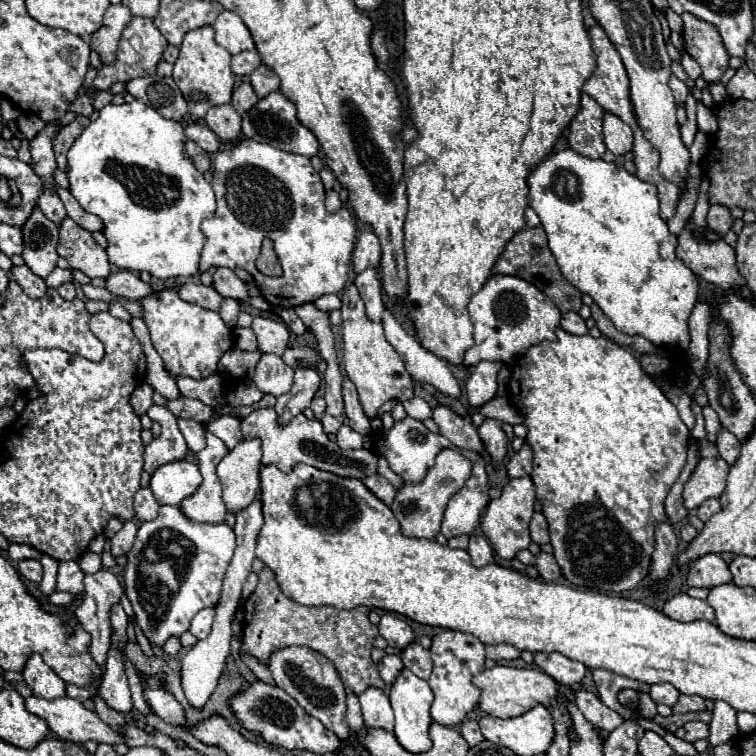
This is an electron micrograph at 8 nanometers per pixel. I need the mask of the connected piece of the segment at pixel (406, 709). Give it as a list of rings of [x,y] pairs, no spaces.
[[[402,669],[398,679],[390,687],[390,703],[392,703],[394,715],[396,715],[394,735],[396,735],[398,743],[410,753],[424,753],[432,747],[432,741],[428,737],[428,729],[432,725],[432,717],[430,717],[432,701],[434,701],[434,693],[432,693],[430,685],[424,679],[416,677],[410,669]]]

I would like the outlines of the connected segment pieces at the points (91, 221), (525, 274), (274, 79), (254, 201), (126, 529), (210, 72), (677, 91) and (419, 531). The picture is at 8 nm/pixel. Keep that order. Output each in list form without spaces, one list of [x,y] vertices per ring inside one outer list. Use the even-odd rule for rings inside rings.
[[[58,187],[58,193],[60,193],[60,197],[62,197],[62,201],[64,201],[64,205],[66,205],[66,211],[68,211],[68,215],[80,225],[80,227],[84,227],[84,229],[88,229],[90,233],[96,233],[96,231],[102,231],[102,219],[100,217],[96,217],[96,215],[92,215],[92,213],[88,213],[88,211],[84,211],[80,205],[78,205],[78,201],[72,197],[72,193],[70,191],[66,191],[66,189],[60,189]]]
[[[524,227],[524,229],[520,229],[520,231],[508,241],[508,245],[506,245],[504,253],[500,255],[500,259],[496,261],[492,273],[516,275],[516,277],[526,279],[528,283],[536,285],[542,293],[546,293],[562,313],[566,313],[566,311],[578,311],[578,309],[582,307],[582,301],[580,301],[580,295],[582,295],[582,293],[580,293],[572,283],[568,283],[568,281],[562,277],[562,273],[560,273],[560,269],[558,269],[558,265],[556,265],[556,261],[554,261],[554,255],[552,255],[550,249],[548,249],[546,233],[544,233],[542,227],[534,227],[534,229]]]
[[[264,63],[258,69],[252,71],[250,81],[252,81],[252,87],[254,87],[254,91],[256,91],[258,97],[266,97],[268,93],[280,89],[278,75],[272,69],[268,69]]]
[[[242,139],[236,147],[216,153],[212,187],[218,207],[214,217],[202,223],[206,243],[200,257],[200,271],[208,271],[210,267],[244,269],[254,277],[262,297],[274,307],[298,307],[304,303],[312,303],[322,295],[342,291],[348,281],[350,259],[356,241],[356,217],[346,207],[336,213],[326,211],[326,191],[318,171],[314,171],[308,157],[286,153],[254,139]],[[266,237],[274,241],[274,251],[284,271],[282,277],[268,277],[256,269],[256,257],[260,255],[260,247]]]
[[[126,521],[124,527],[112,537],[112,555],[114,557],[120,557],[120,555],[126,555],[134,543],[134,537],[136,537],[136,523],[134,521]]]
[[[204,25],[200,29],[188,31],[184,35],[184,41],[180,45],[180,55],[174,63],[174,81],[178,89],[182,91],[184,99],[188,101],[188,111],[194,119],[202,119],[210,107],[230,103],[232,89],[234,89],[234,75],[230,71],[230,53],[216,45],[214,41],[214,29],[210,25]],[[198,91],[202,97],[194,101],[192,93]],[[208,97],[208,101],[204,101]]]
[[[670,77],[670,87],[672,87],[672,91],[674,91],[676,103],[678,103],[678,105],[684,105],[684,103],[686,103],[686,97],[688,97],[688,87],[686,87],[678,77]]]
[[[452,449],[440,451],[436,457],[436,465],[428,471],[422,483],[418,485],[404,483],[402,489],[398,489],[398,495],[392,503],[392,513],[400,521],[402,533],[406,537],[434,539],[440,533],[440,523],[442,523],[442,515],[448,499],[464,487],[470,473],[472,473],[472,463],[466,457],[462,457],[458,451],[452,451]]]

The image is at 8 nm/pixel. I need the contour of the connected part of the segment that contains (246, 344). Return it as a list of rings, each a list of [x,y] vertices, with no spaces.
[[[236,327],[234,335],[236,335],[236,345],[240,349],[244,349],[244,351],[256,351],[256,339],[254,339],[256,335],[254,335],[254,331],[250,327],[248,329]]]

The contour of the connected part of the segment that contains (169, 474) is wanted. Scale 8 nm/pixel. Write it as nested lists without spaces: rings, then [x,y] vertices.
[[[172,461],[158,467],[152,475],[150,489],[160,505],[178,505],[190,497],[202,483],[198,465],[188,461]]]

